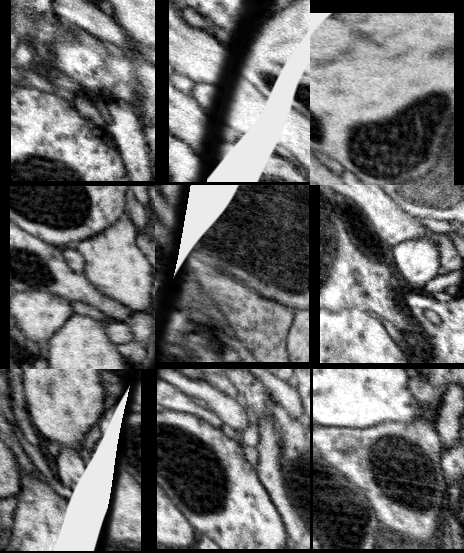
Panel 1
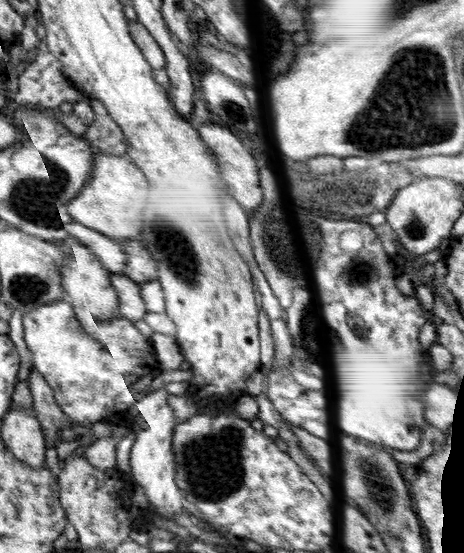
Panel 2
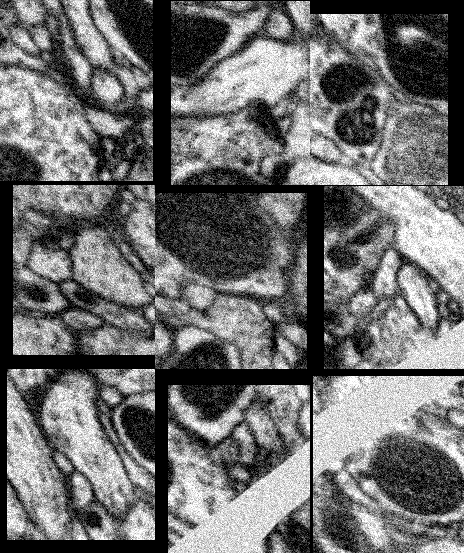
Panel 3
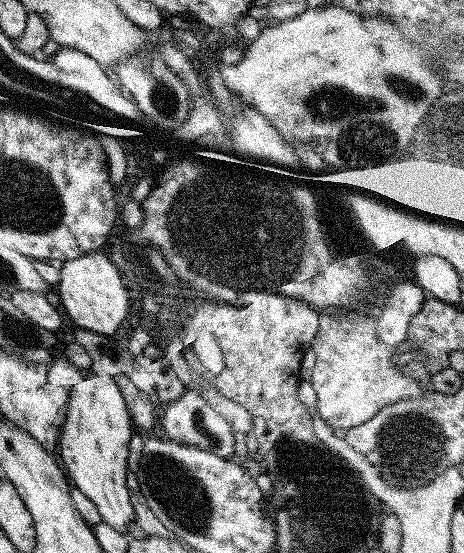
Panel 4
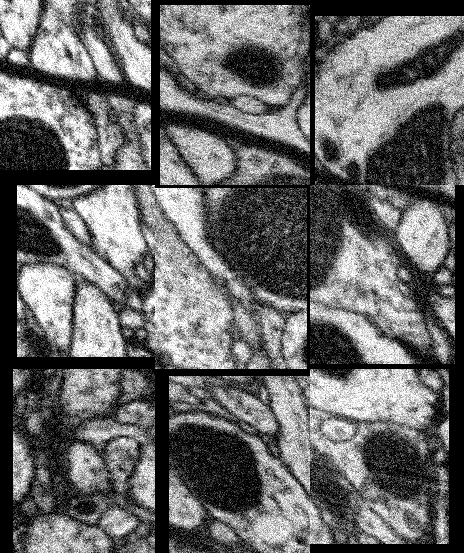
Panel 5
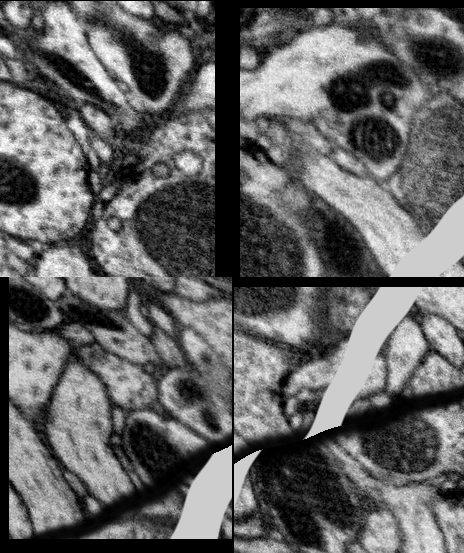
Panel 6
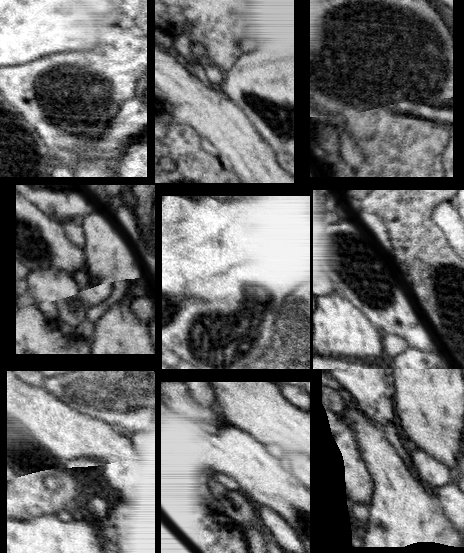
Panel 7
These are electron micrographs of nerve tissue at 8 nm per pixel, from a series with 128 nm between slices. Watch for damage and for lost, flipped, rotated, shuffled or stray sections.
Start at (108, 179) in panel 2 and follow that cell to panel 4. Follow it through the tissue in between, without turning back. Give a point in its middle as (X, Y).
(90, 292)

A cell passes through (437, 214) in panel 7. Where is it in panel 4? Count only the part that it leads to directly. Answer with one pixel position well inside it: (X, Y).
(426, 514)

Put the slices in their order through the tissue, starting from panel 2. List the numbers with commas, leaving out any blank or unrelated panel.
2, 5, 1, 7, 4, 6, 3

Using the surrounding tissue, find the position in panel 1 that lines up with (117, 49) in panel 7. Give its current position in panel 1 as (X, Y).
(421, 409)

